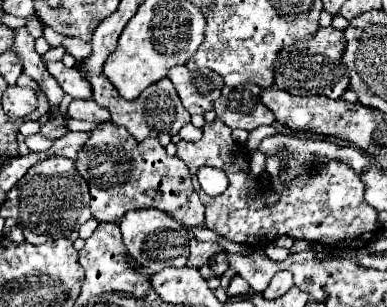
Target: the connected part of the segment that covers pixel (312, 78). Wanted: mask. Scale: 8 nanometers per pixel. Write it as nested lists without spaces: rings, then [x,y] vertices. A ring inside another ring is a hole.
[[[329,26],[319,28],[309,42],[295,42],[289,50],[281,50],[281,54],[277,54],[273,88],[287,90],[289,94],[299,96],[323,94],[327,98],[341,98],[341,94],[349,86],[349,76],[341,64],[343,46],[345,46],[343,32]]]

